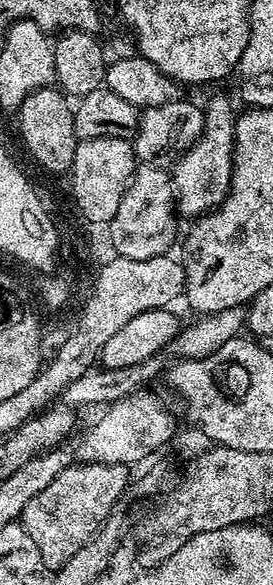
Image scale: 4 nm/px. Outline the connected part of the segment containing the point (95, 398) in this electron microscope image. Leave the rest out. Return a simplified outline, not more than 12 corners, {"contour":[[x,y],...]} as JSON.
{"contour":[[245,307],[202,314],[136,366],[91,370],[68,385],[67,405],[109,406],[145,389],[179,360],[237,340]]}

